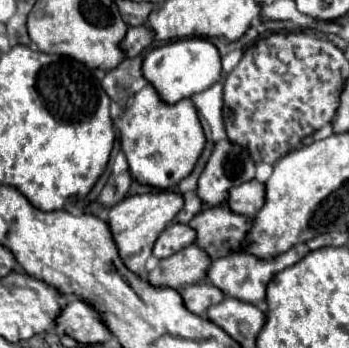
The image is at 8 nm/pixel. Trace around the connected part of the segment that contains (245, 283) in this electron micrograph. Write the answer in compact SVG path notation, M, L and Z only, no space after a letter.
M325 233L325 235L317 235L315 239L307 241L307 243L299 243L297 247L291 247L285 255L279 255L277 259L271 259L271 261L263 261L263 259L257 259L253 255L245 255L245 253L233 253L233 255L227 255L227 257L221 257L221 259L215 259L209 269L207 269L207 275L205 279L209 283L213 283L217 289L223 291L223 295L227 297L235 297L239 301L245 301L245 303L259 303L265 299L265 287L267 283L279 273L283 271L285 267L291 267L293 263L297 263L301 257L305 257L309 251L315 251L319 247L325 247L325 245L333 245L333 235L331 233Z

